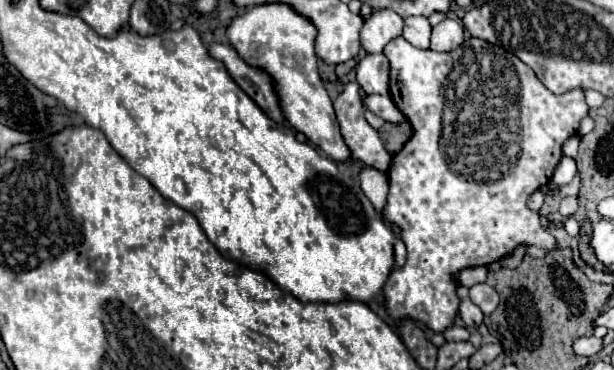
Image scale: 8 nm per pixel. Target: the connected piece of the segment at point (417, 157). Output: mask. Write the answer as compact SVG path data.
M402 36L390 40L384 48L384 56L390 62L390 96L396 104L396 108L408 118L410 126L412 126L412 136L410 140L404 144L404 148L394 154L392 164L388 168L388 182L390 182L390 192L388 192L388 204L384 208L384 218L398 224L402 228L402 240L408 248L408 260L404 268L396 268L388 282L384 284L384 300L386 300L386 310L392 318L414 318L416 322L424 322L428 324L434 332L444 332L448 326L454 324L454 316L458 312L458 296L456 296L456 284L454 280L448 280L452 276L456 276L462 268L470 268L470 266L488 266L496 260L500 260L502 256L506 256L508 252L512 252L518 244L528 244L528 246L538 246L544 250L554 250L558 246L556 238L546 232L540 224L540 214L536 210L530 210L526 206L526 200L532 192L536 192L538 188L546 186L562 158L562 144L566 138L574 136L578 132L580 120L588 114L588 104L584 100L584 92L582 90L570 90L566 94L552 94L534 74L534 70L530 66L526 66L520 58L516 58L514 54L506 52L500 46L494 46L486 40L480 38L468 38L460 48L452 50L452 52L434 52L434 50L420 50L414 48L410 42L406 42Z

